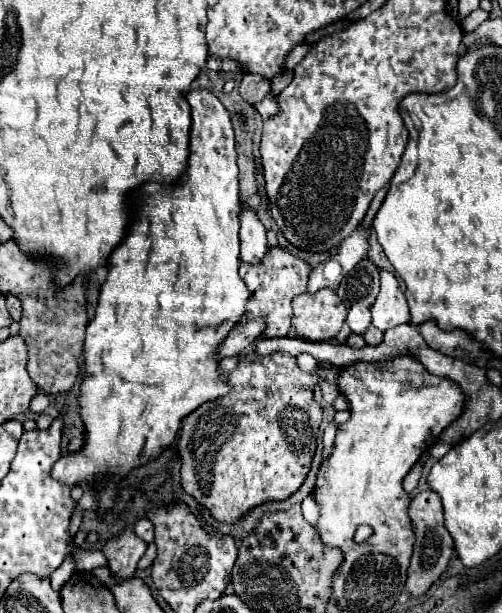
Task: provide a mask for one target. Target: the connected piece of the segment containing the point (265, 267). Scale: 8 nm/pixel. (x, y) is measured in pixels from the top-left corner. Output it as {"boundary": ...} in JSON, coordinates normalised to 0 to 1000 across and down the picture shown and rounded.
{"boundary":[[[558,403],[534,406],[530,423],[522,423],[522,429],[514,436],[498,436],[494,429],[478,432],[478,452],[498,475],[498,488],[490,498],[490,517],[494,520],[502,520],[502,517],[530,520],[534,533],[526,540],[526,550],[542,553],[542,550],[562,550],[574,543],[578,520],[582,520],[582,488],[610,475],[610,455],[614,455],[618,442],[622,442],[622,436],[614,429],[606,429],[602,423],[586,419],[582,413],[574,413]]]}

